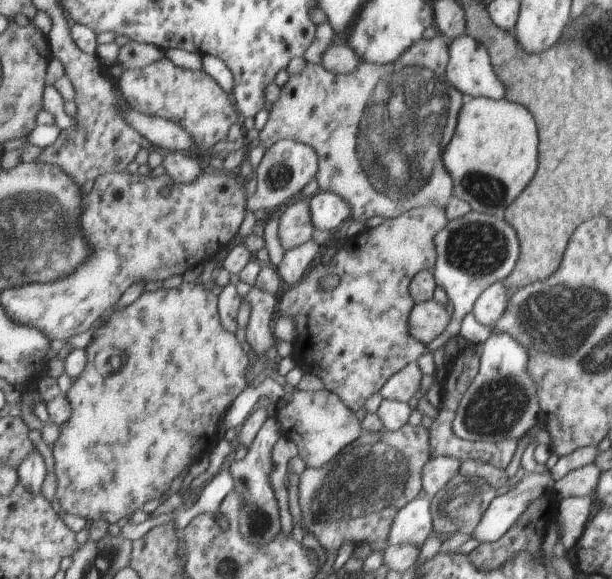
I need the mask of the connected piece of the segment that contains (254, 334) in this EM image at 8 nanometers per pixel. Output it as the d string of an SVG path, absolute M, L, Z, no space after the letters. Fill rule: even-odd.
M252 286L244 298L250 305L250 321L246 330L246 339L252 347L251 357L264 354L272 344L275 336L271 333L270 322L276 310L276 296Z

